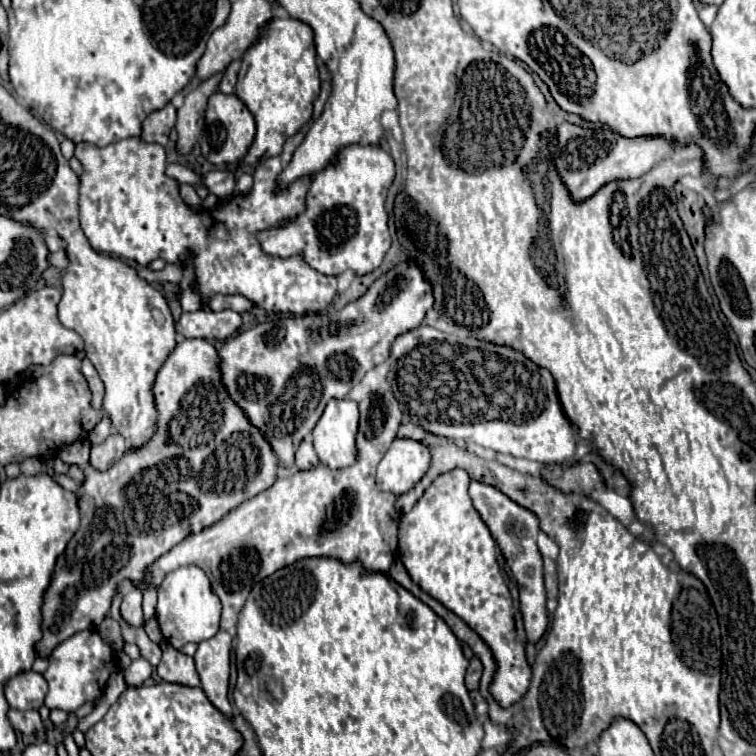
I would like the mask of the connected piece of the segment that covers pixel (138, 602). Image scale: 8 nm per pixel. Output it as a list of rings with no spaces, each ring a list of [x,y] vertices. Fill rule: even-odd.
[[[130,589],[124,597],[122,597],[122,607],[120,607],[122,617],[130,623],[140,627],[142,621],[142,593],[138,589]]]

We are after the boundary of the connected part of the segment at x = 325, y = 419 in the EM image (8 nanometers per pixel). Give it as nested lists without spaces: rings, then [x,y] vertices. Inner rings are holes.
[[[330,399],[312,431],[318,459],[330,469],[352,465],[356,459],[356,431],[358,405],[350,399]]]

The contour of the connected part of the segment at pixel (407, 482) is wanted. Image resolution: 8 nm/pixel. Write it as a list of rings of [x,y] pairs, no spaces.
[[[396,437],[378,465],[376,481],[382,491],[402,495],[410,491],[428,471],[430,451],[424,443]]]

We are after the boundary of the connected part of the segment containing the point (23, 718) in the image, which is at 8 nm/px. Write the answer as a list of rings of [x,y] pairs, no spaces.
[[[8,711],[8,719],[12,723],[14,729],[18,729],[24,735],[32,735],[36,731],[36,727],[42,725],[42,719],[38,715],[38,711]]]

